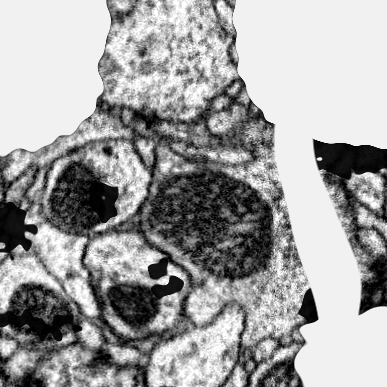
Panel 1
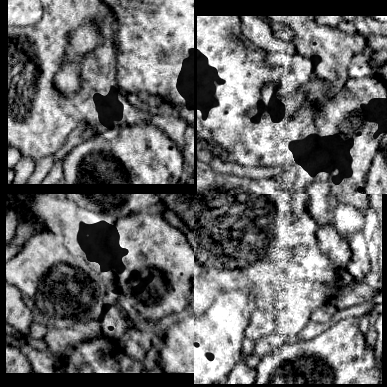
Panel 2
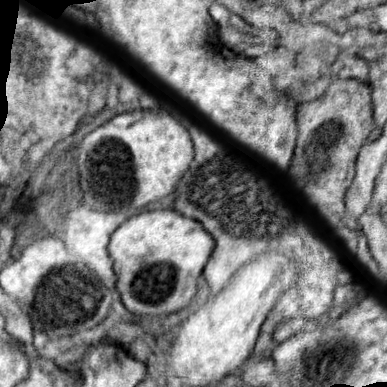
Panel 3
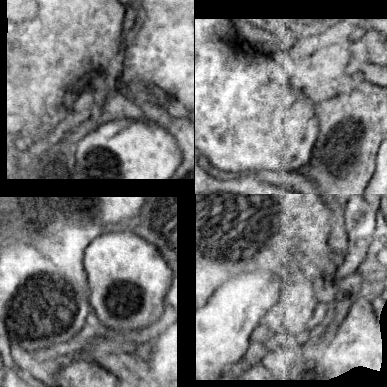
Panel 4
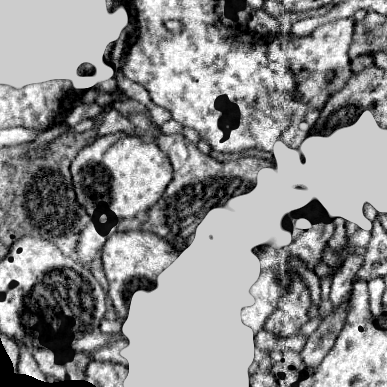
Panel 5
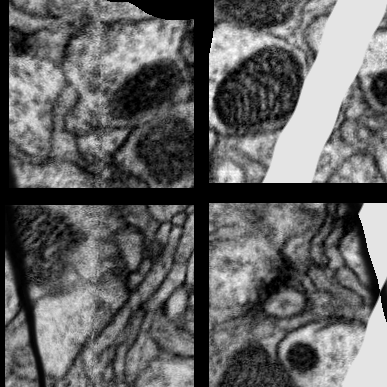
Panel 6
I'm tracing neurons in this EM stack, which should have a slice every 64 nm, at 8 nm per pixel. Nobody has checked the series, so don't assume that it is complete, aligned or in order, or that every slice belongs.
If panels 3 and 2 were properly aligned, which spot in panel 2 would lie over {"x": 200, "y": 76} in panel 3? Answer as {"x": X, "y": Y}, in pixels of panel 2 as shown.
{"x": 223, "y": 66}

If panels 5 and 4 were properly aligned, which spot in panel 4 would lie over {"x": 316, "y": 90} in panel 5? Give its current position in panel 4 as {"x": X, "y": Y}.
{"x": 317, "y": 108}

